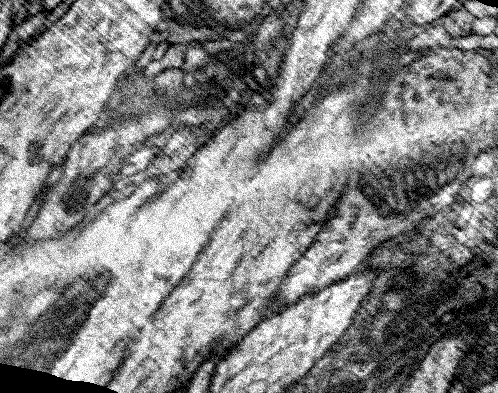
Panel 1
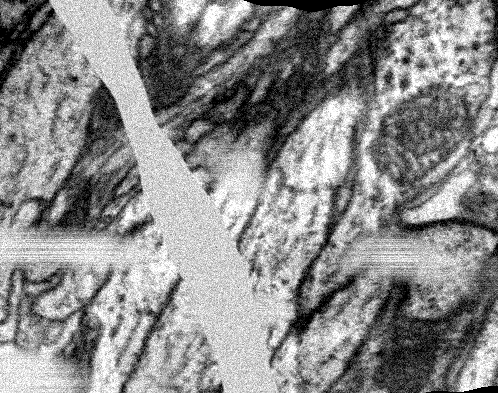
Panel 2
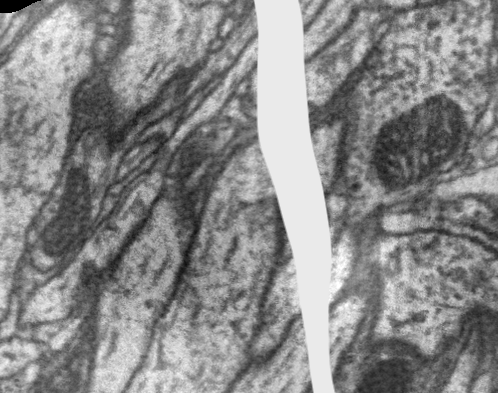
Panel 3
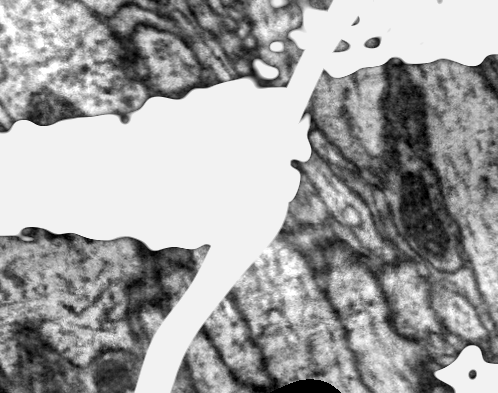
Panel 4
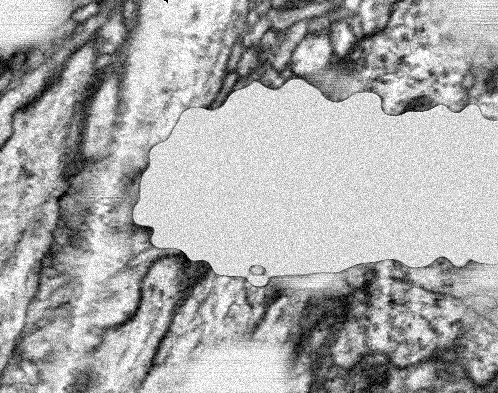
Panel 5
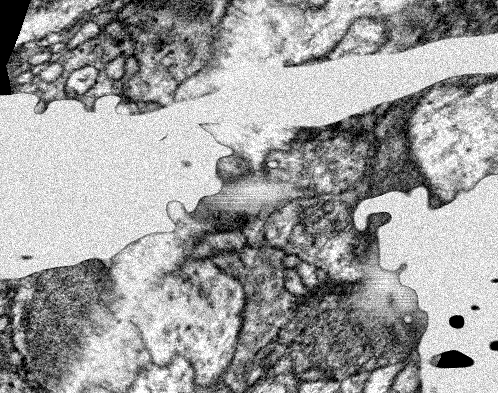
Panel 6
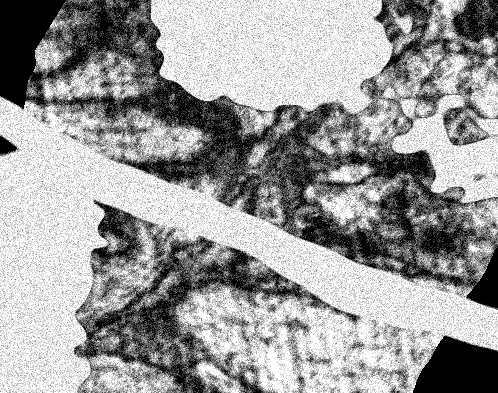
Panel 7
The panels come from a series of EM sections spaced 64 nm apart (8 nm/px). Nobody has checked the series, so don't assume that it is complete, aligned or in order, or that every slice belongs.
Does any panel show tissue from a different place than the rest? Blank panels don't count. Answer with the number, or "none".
6

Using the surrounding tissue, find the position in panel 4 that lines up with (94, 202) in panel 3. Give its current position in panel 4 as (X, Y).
(396, 209)

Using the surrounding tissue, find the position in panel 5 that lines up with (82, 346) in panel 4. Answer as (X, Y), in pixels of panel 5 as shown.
(407, 339)

